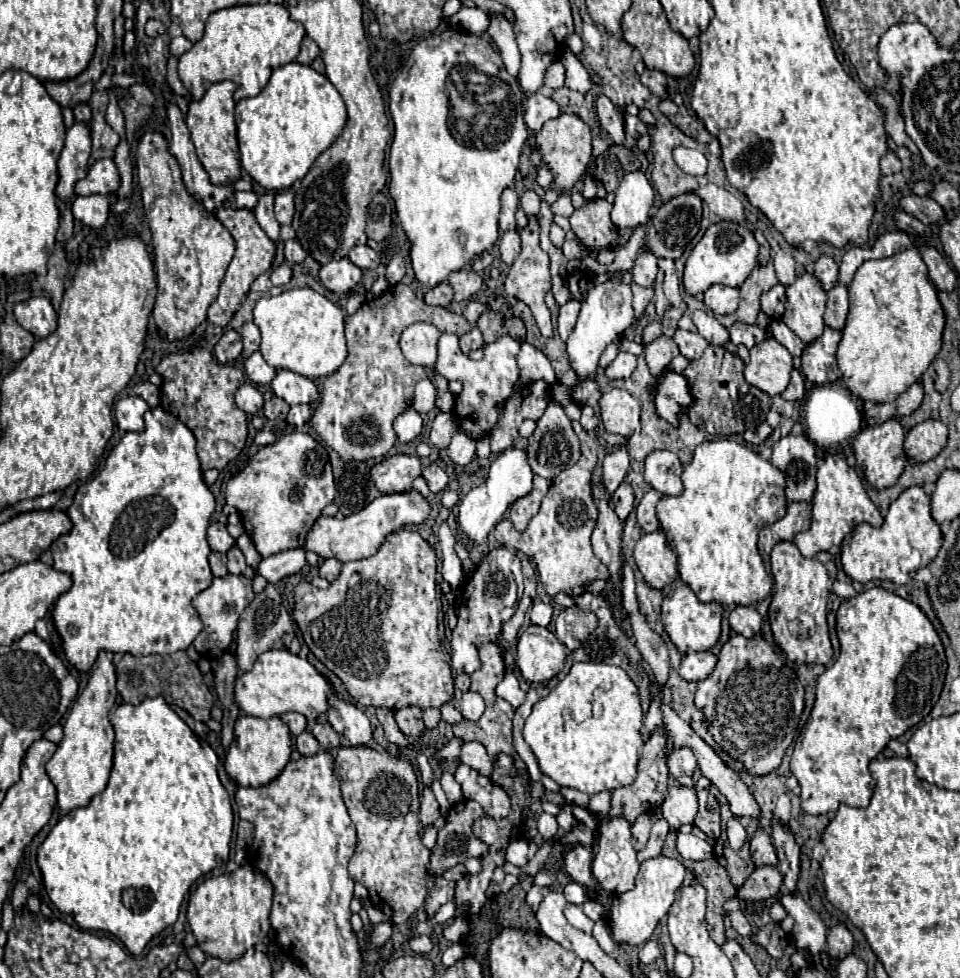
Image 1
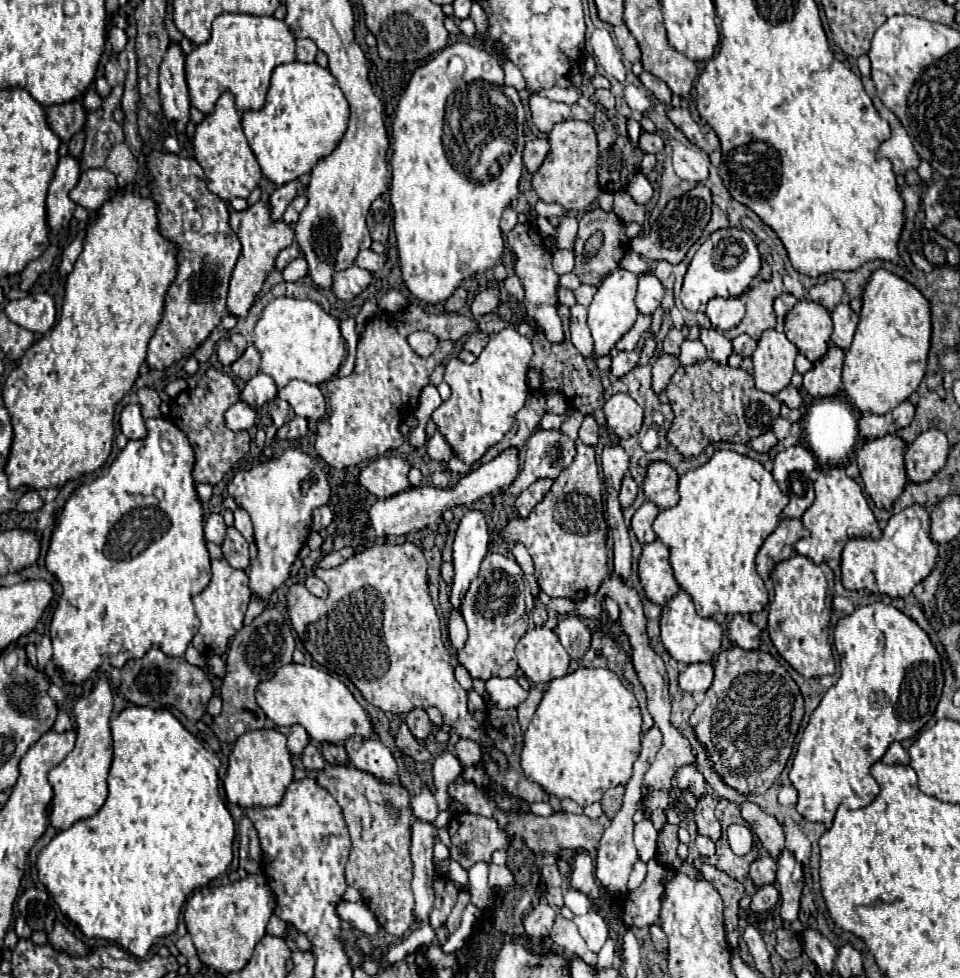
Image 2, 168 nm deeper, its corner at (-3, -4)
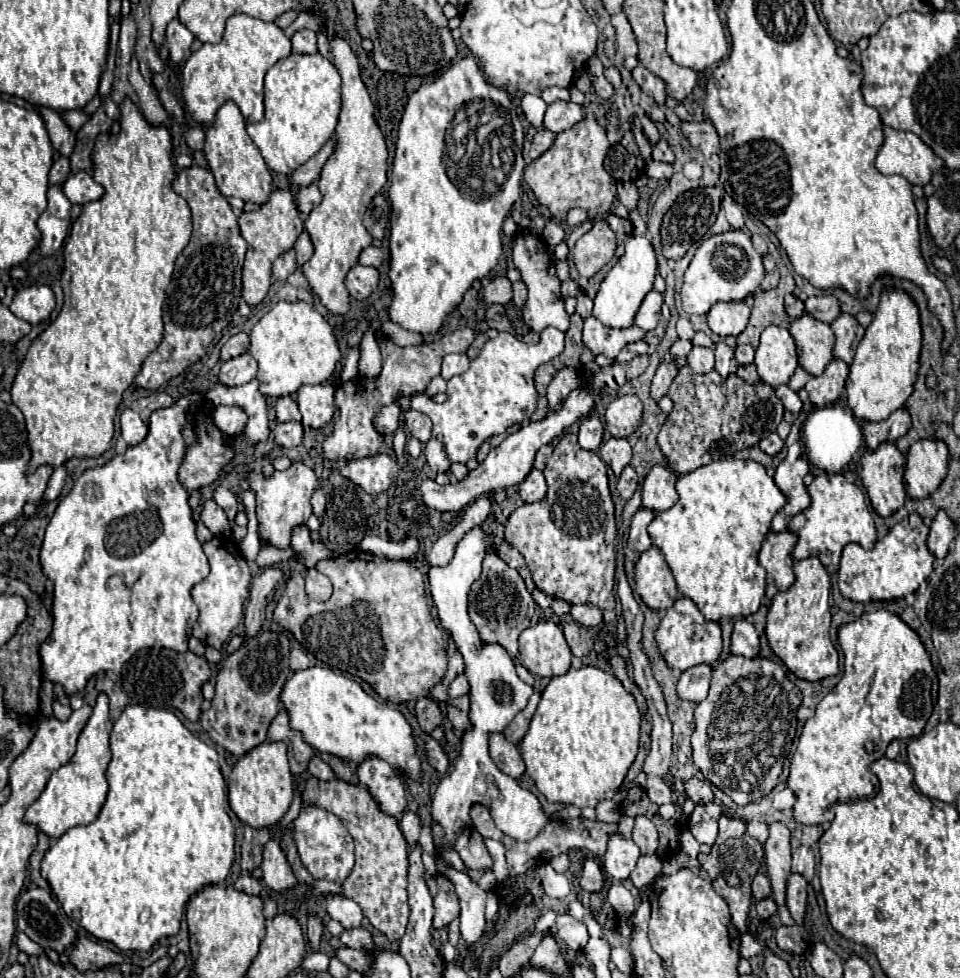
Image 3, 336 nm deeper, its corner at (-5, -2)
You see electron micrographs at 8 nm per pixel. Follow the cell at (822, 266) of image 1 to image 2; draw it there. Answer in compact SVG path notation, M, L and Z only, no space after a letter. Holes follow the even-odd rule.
M829 279L823 285L815 285L809 293L807 293L809 301L817 301L819 305L823 305L829 313L843 301L843 285L837 279Z

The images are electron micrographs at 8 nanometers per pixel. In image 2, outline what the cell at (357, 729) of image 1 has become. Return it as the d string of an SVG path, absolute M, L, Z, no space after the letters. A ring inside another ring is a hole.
M351 737L345 743L349 761L365 771L377 777L383 783L393 783L397 781L397 763L391 755L391 751L377 739L361 739L361 737Z

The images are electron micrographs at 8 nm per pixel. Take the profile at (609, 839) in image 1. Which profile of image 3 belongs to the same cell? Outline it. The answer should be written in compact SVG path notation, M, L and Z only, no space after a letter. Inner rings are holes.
M611 833L607 841L607 853L603 857L603 871L615 883L625 881L635 869L639 855L639 847L633 843L633 839L623 837L621 833Z

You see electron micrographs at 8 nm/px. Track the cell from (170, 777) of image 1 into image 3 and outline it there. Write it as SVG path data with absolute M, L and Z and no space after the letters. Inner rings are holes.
M127 705L121 717L115 721L111 729L111 751L113 759L107 767L107 781L109 781L109 793L103 809L99 811L97 819L89 825L79 825L63 833L51 849L45 853L41 861L41 877L47 879L51 885L57 901L61 903L63 911L71 917L73 913L79 913L79 925L95 935L97 939L115 943L121 951L149 951L161 937L171 937L179 933L179 923L185 911L185 905L193 893L203 889L205 885L221 883L231 865L235 861L235 827L231 817L227 815L227 793L225 793L225 781L219 771L217 751L203 741L199 741L169 709L153 709L152 707L139 707L139 705Z

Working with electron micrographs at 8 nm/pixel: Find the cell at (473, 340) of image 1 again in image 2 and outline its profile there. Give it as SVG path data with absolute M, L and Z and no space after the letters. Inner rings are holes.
M475 331L475 333L471 333L471 335L463 341L463 349L471 351L473 355L479 355L479 353L483 351L483 347L487 345L487 341L489 341L489 335L487 335L487 333Z

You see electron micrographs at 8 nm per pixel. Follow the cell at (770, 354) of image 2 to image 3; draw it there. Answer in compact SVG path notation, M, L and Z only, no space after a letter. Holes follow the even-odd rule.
M769 325L761 333L761 343L755 351L755 367L761 381L773 389L789 383L797 367L797 351L787 327Z

